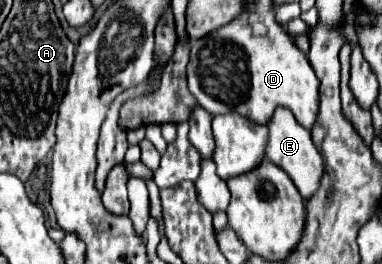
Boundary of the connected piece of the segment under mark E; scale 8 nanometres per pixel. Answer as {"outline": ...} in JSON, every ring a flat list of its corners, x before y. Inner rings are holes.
{"outline":[[281,106,273,112,271,120,267,122,267,128,269,128,269,140,265,146,265,156,289,174,289,178,293,180,293,184,297,186,303,198,309,198,319,188,319,178,323,174,323,156,313,146,309,130,301,128,295,116,287,108,281,108]]}

